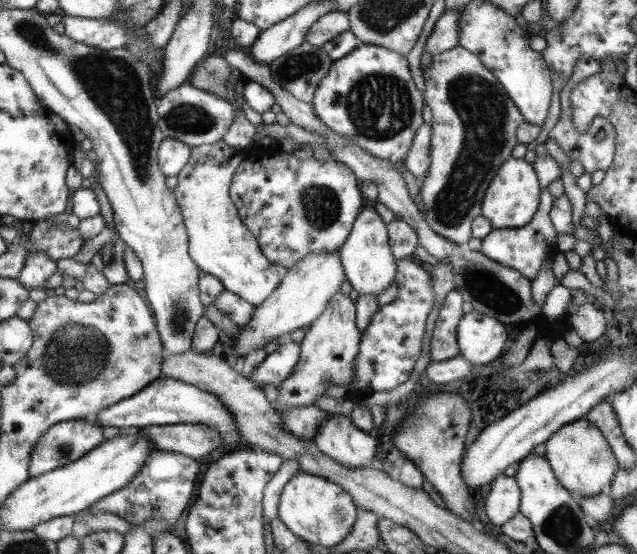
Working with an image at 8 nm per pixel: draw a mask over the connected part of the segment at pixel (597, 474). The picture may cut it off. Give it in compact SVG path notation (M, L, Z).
M585 418L563 426L544 446L546 446L545 458L551 463L559 482L572 494L576 494L578 499L602 493L604 486L614 480L615 474L620 469L602 432Z

